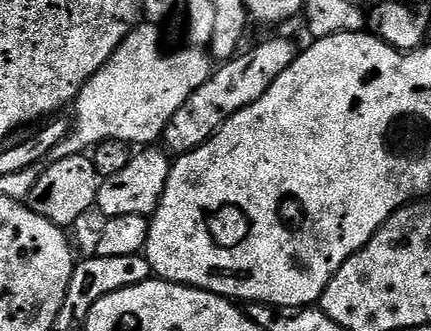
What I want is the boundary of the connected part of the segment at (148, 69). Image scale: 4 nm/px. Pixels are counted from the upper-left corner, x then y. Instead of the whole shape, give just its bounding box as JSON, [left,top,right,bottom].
[50,21,212,163]

